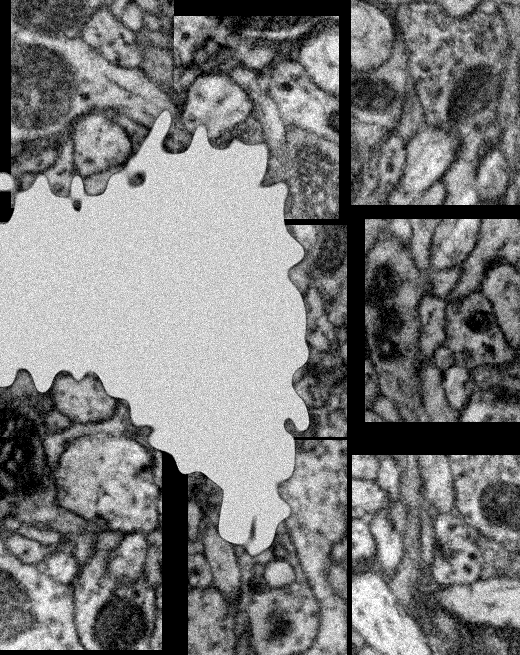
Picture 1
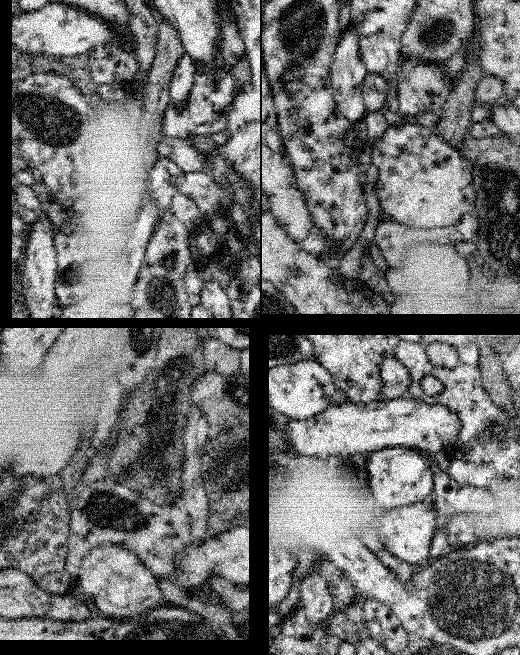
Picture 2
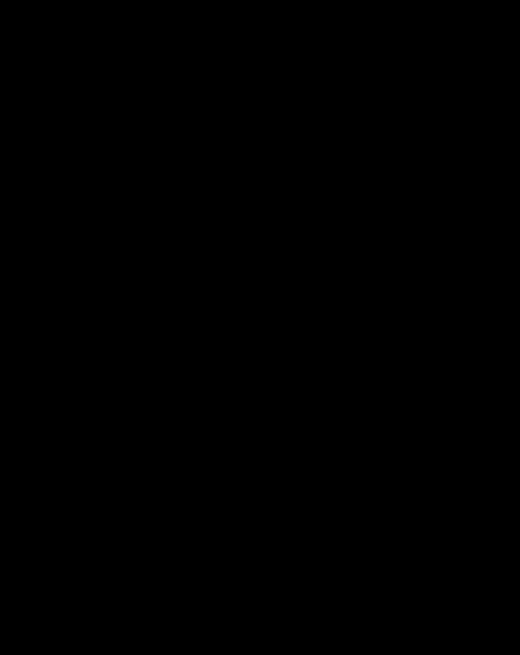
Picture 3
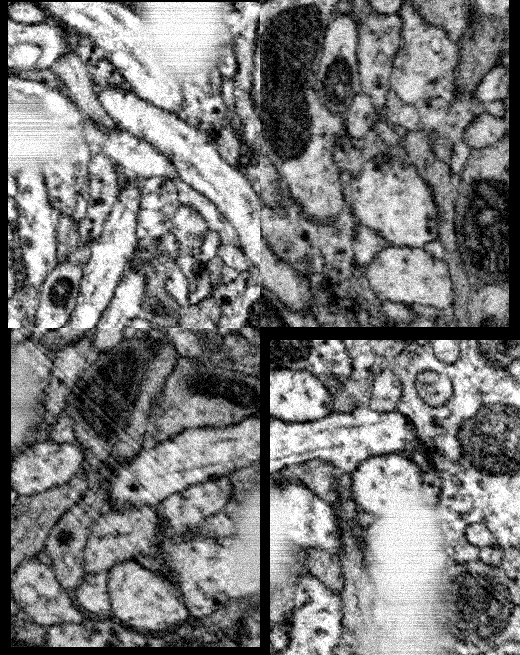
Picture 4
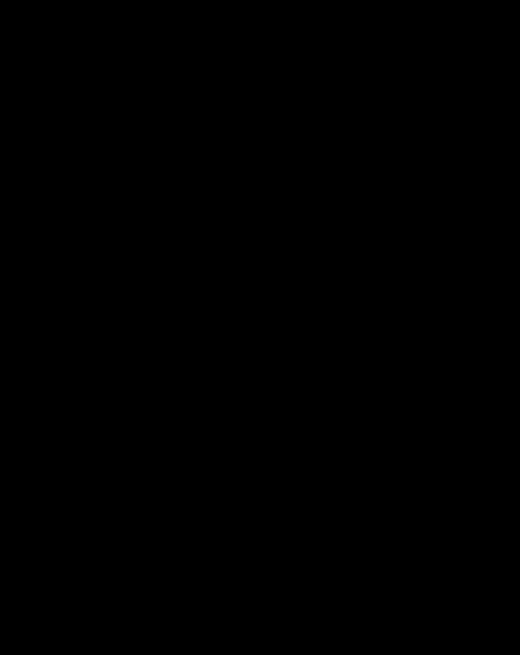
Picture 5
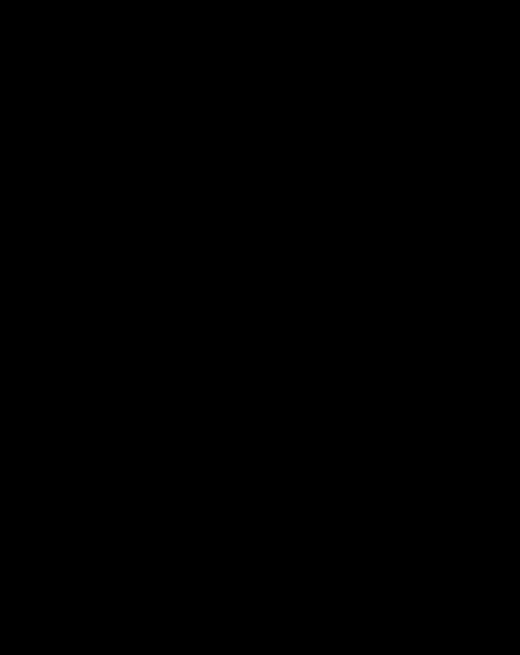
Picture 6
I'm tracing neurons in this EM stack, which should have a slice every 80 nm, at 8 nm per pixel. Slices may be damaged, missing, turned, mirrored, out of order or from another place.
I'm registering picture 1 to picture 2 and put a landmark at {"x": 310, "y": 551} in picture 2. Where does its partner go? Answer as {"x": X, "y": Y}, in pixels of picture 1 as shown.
{"x": 177, "y": 135}

